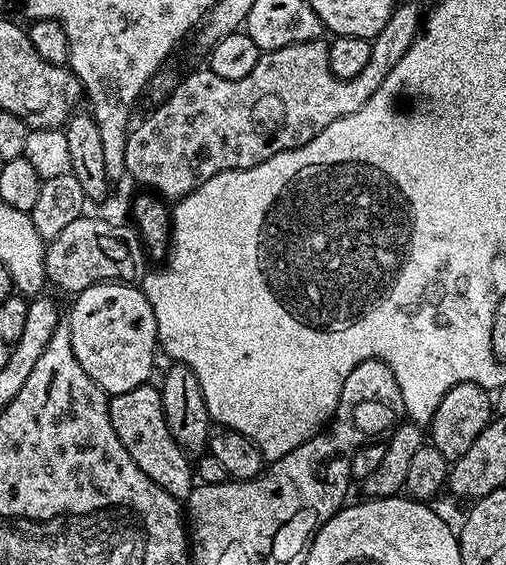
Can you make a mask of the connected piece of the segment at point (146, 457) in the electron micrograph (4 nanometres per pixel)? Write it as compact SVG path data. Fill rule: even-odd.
M145 383L134 387L134 391L115 394L108 402L108 414L130 459L134 459L134 463L138 463L141 471L158 483L158 487L162 487L177 501L187 502L194 488L194 465L189 454L178 447L174 435L170 435L170 427L166 427L159 388L155 384Z

